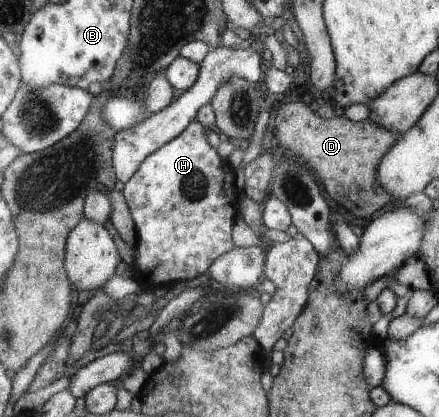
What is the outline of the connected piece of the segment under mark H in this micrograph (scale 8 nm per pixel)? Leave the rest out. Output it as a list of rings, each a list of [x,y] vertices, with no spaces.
[[[196,120],[181,135],[150,155],[138,168],[133,179],[124,183],[121,194],[126,200],[137,236],[134,268],[128,274],[144,291],[158,293],[166,284],[191,281],[206,273],[218,256],[234,248],[232,239],[236,216],[234,170],[208,144],[206,128]]]

